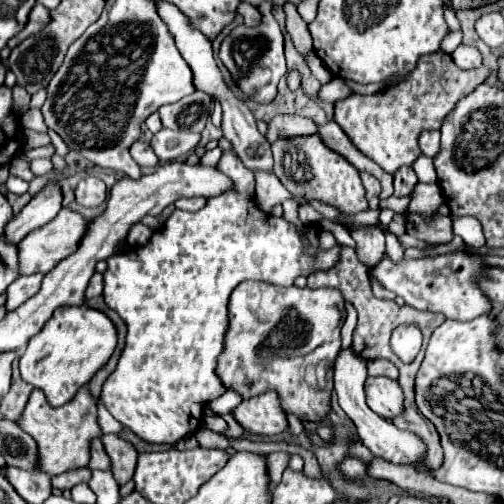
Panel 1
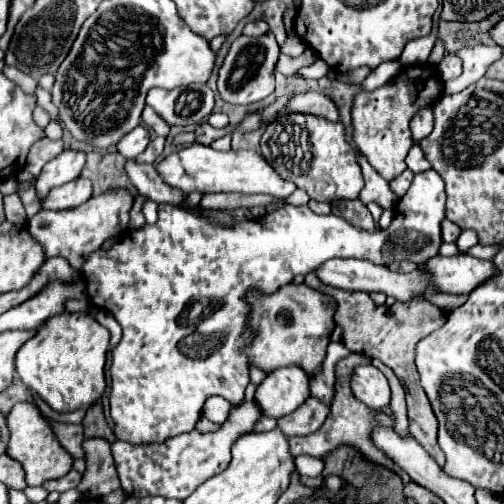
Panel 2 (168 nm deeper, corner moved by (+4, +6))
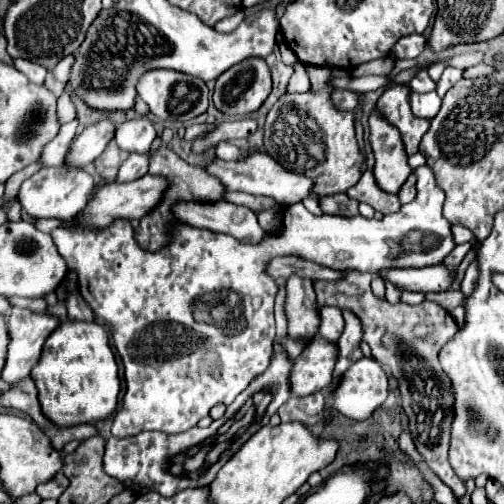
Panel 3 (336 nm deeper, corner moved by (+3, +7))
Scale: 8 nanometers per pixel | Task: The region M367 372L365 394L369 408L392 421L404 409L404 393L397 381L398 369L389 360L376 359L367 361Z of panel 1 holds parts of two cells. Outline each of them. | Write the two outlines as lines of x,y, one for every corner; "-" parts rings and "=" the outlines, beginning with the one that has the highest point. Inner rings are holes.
376,359
367,361
367,372
369,376
385,376
390,380
397,381
399,372
394,364
386,359
=
368,376
365,382
366,402
380,416
397,418
404,409
404,393
398,381
385,376

